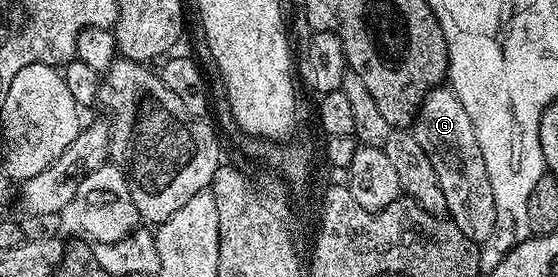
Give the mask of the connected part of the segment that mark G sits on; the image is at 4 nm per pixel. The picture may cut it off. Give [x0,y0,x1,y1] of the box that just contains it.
[411,86,497,242]

